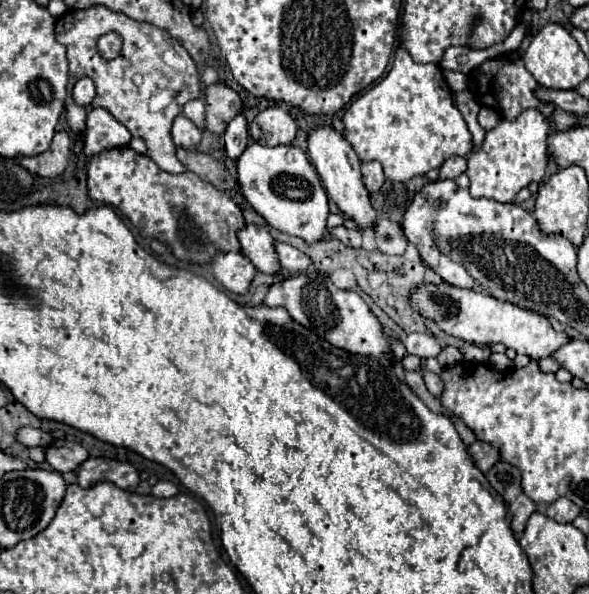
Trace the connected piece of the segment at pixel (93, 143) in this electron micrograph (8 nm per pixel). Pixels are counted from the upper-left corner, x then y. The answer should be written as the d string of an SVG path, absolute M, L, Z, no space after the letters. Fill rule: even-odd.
M96 107L86 117L86 139L84 139L84 155L92 157L98 151L110 147L126 147L130 143L130 131L116 121L106 109Z

